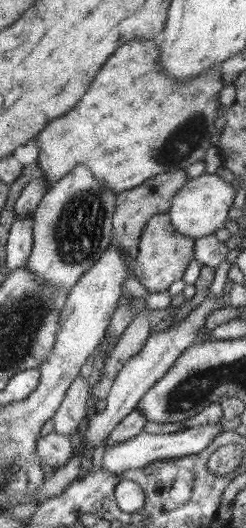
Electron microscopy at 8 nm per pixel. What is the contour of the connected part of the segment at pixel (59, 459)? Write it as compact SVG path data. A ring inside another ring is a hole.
M54 431L45 436L40 435L36 449L42 464L53 466L55 469L66 465L75 454L70 437Z

